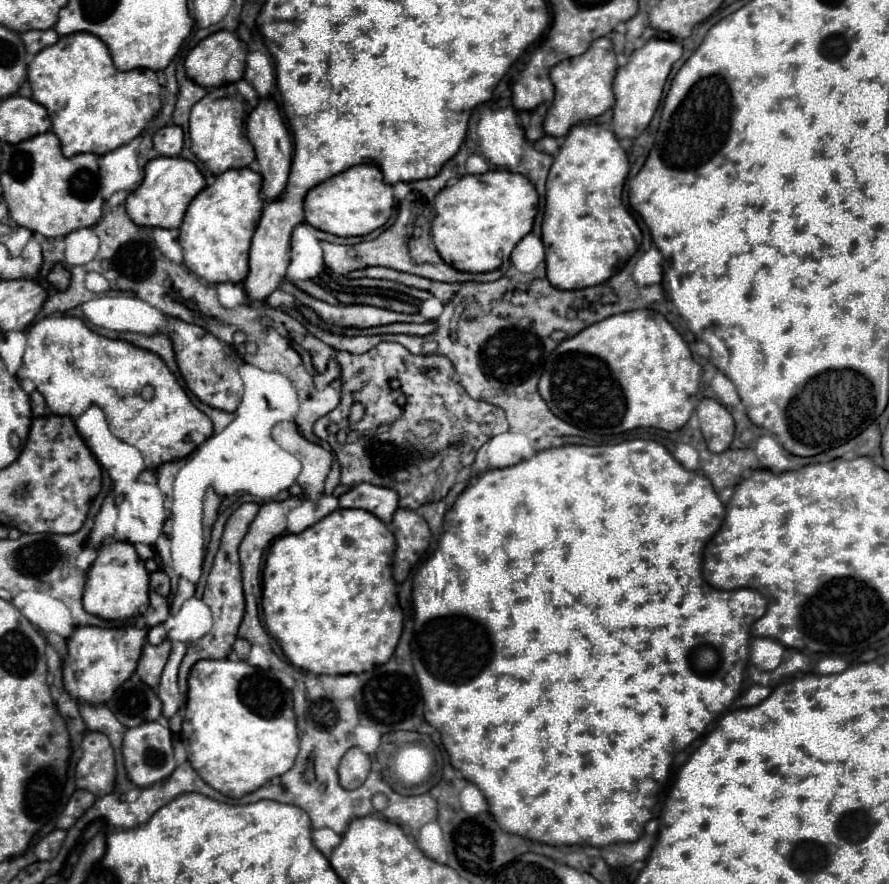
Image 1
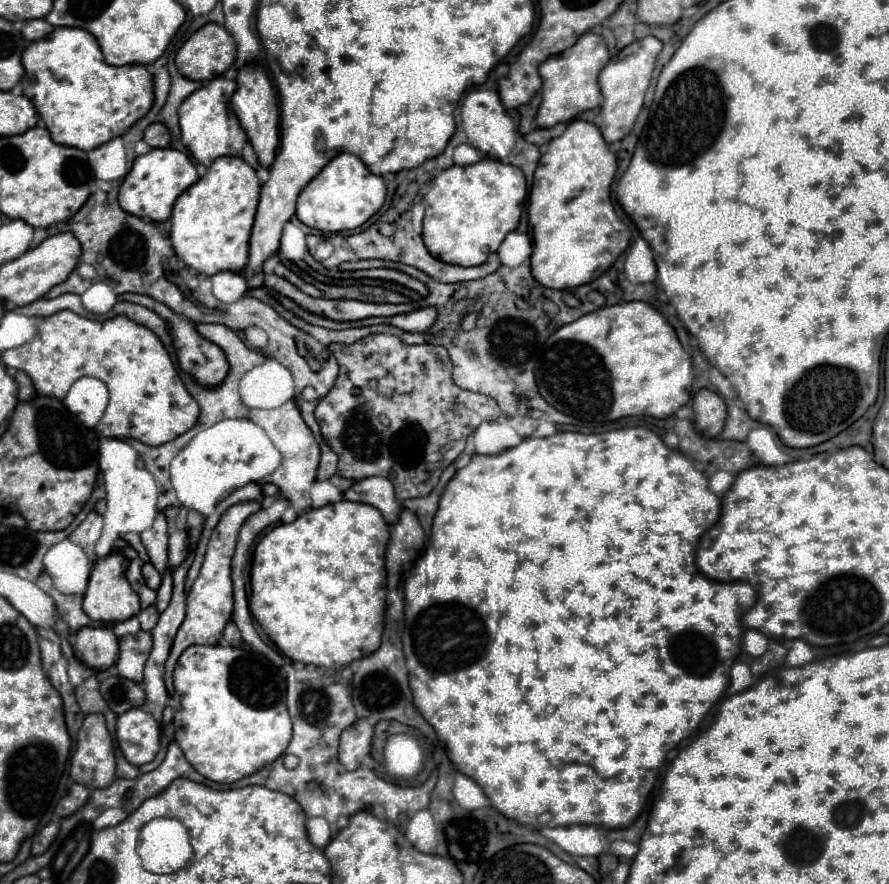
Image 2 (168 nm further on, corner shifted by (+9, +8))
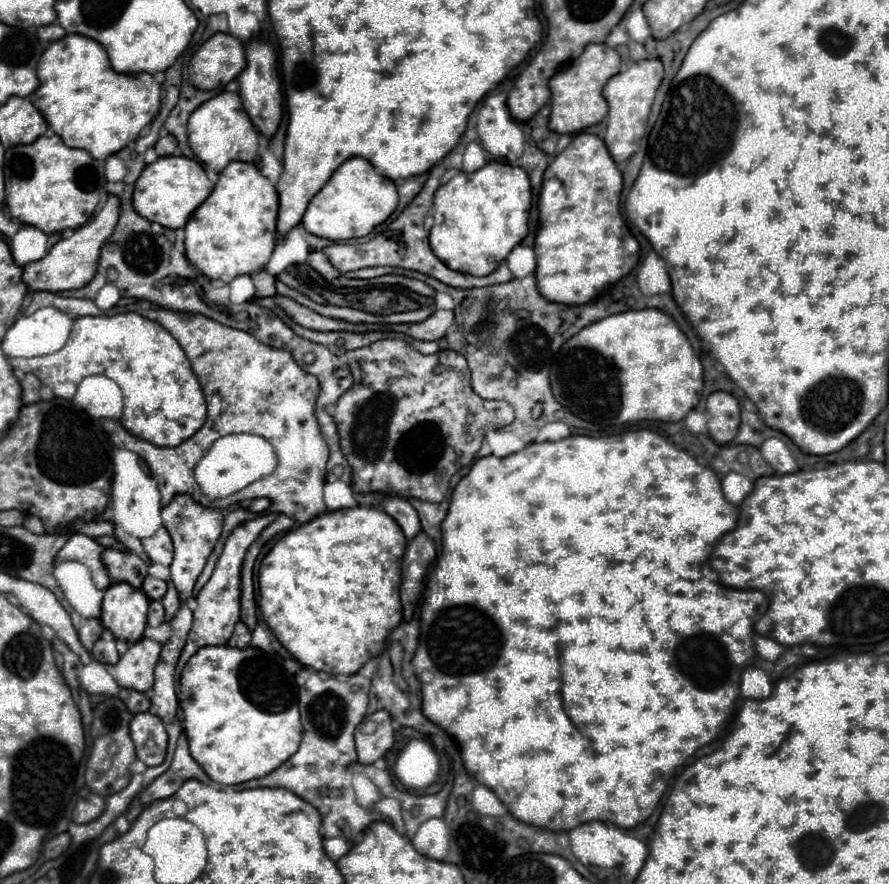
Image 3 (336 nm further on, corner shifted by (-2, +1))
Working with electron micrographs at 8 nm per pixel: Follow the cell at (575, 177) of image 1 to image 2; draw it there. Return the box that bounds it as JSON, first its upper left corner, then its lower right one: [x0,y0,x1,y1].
[529,120,631,290]

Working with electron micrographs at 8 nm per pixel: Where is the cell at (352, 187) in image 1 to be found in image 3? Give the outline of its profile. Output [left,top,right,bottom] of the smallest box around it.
[302,157,398,241]

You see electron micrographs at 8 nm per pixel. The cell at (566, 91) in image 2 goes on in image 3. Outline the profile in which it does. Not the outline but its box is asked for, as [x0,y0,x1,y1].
[550,43,620,133]

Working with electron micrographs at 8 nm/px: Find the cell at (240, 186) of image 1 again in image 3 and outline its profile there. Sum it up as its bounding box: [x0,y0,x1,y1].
[186,161,276,283]

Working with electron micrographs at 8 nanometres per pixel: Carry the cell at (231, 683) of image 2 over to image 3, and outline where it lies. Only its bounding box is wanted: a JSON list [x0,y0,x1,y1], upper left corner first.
[180,647,302,785]

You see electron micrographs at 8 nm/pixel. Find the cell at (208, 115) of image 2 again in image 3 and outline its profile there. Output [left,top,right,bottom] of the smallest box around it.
[188,91,258,173]

